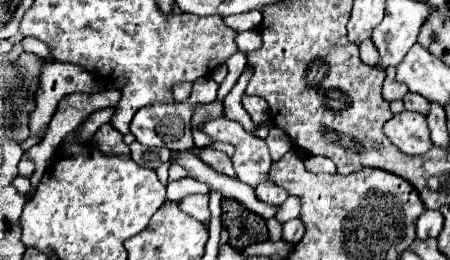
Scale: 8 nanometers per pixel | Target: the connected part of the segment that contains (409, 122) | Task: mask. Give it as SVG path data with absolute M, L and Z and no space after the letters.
M404 110L402 114L396 114L386 122L384 132L392 140L392 144L408 156L420 156L432 148L426 118L418 116L418 112Z

